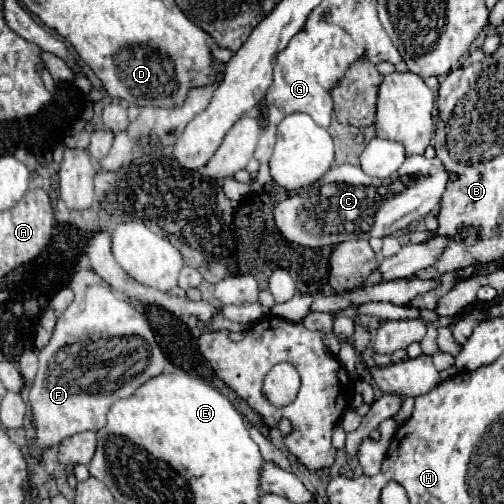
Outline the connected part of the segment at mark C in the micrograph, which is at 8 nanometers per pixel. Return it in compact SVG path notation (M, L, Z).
M411 156L401 164L397 172L393 172L387 178L373 178L367 176L359 166L343 164L331 168L329 174L325 174L313 186L307 186L305 190L299 190L297 194L279 202L275 208L275 224L287 240L309 248L335 246L345 240L369 240L373 236L383 238L395 234L397 230L407 228L415 220L423 220L431 210L435 210L441 202L445 186L447 186L447 172L439 158Z

